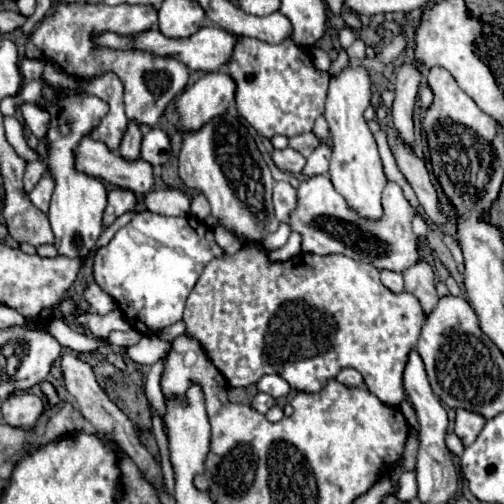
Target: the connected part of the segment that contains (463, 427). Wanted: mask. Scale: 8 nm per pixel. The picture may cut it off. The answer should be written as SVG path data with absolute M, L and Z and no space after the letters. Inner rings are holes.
M462 408L456 410L454 432L462 440L464 446L470 446L476 440L476 436L484 428L484 424L486 424L486 420L480 414L474 414L474 412L468 412L468 410L462 410Z

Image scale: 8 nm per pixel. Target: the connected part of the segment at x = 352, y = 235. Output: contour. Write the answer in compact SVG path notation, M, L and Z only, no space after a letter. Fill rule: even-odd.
M312 176L300 182L296 188L298 204L290 212L288 226L292 232L302 236L302 252L308 254L344 254L352 260L366 262L376 266L378 270L404 272L410 266L420 262L416 250L416 236L412 232L414 210L404 198L398 184L386 184L382 192L382 208L384 214L378 220L362 218L356 210L352 210L346 200L334 190L328 176Z

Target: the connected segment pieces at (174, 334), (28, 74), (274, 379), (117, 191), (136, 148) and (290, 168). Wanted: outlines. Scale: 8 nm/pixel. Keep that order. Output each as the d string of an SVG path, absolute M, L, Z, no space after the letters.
M181 320L159 332L159 337L167 342L173 342L178 336L185 332L185 323Z
M24 58L22 64L20 64L20 70L22 70L26 80L38 80L42 76L44 62L42 60L28 60L28 58Z
M278 374L262 376L262 378L256 382L256 388L258 388L260 392L266 392L266 394L274 396L274 398L282 398L282 396L288 396L288 394L292 392L290 386L288 386L288 382L286 382L282 376L278 376Z
M114 188L108 194L108 206L106 206L106 212L104 212L104 224L110 226L118 216L128 212L134 204L136 204L136 198L134 198L132 192L128 192L124 188Z
M130 122L128 132L124 134L124 140L122 140L122 144L120 144L118 154L120 154L124 160L128 160L128 162L138 160L138 158L140 158L140 142L142 142L142 130L140 130L138 124Z
M284 148L284 150L274 150L272 154L272 160L274 164L284 170L284 172L290 172L290 174L300 174L304 164L306 164L306 158L300 156L300 152L292 150L292 148Z

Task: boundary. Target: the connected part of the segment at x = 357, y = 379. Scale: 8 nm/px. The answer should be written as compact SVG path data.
M344 368L338 376L336 376L336 380L338 382L342 382L342 384L346 384L346 386L362 386L362 376L360 376L360 372L356 372L354 368Z

